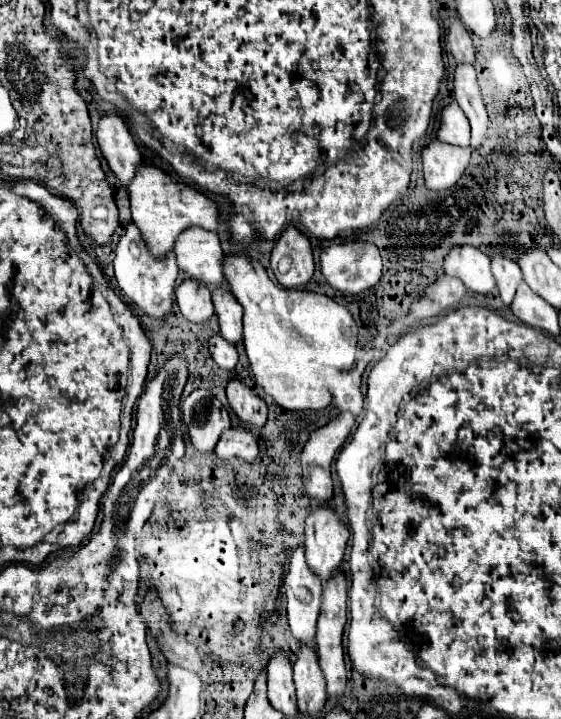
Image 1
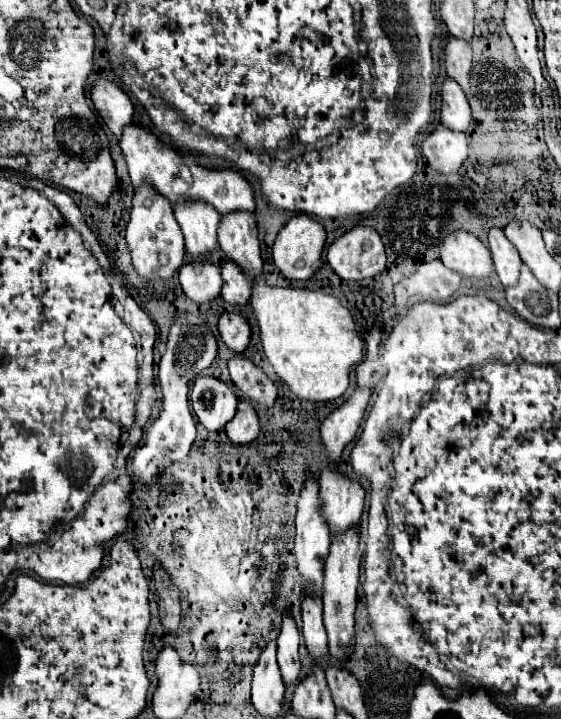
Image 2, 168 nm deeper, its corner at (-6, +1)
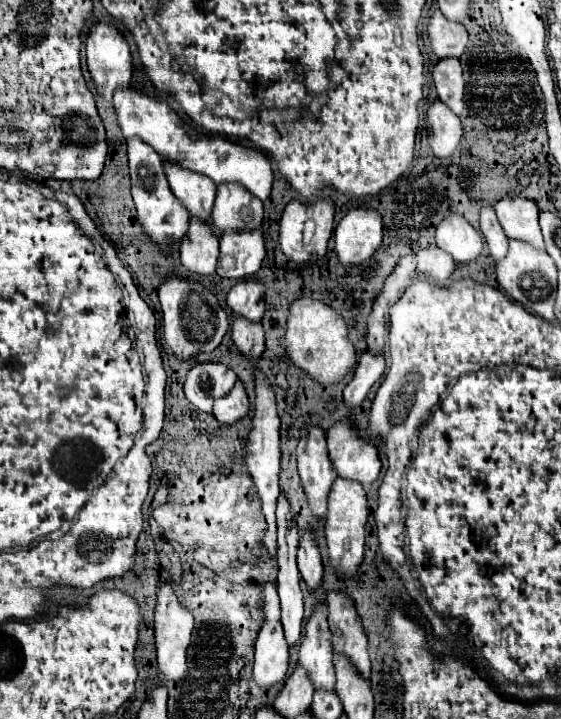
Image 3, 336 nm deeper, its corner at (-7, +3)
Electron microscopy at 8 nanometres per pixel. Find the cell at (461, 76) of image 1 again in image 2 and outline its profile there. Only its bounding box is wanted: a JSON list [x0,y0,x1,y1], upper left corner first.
[445,38,473,98]

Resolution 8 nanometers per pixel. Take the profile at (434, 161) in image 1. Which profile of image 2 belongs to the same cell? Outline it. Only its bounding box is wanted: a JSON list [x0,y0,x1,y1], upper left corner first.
[421,124,469,176]

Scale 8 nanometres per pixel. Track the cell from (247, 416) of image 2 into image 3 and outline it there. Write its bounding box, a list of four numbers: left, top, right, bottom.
[214,380,250,424]

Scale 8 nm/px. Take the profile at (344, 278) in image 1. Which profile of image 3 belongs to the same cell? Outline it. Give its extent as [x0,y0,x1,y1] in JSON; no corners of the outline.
[334,208,382,264]

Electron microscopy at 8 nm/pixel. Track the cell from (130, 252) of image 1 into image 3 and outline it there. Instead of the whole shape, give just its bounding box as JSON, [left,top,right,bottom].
[128,136,190,246]

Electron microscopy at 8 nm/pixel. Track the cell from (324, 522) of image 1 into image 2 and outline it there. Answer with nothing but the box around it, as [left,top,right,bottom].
[319,466,365,536]

